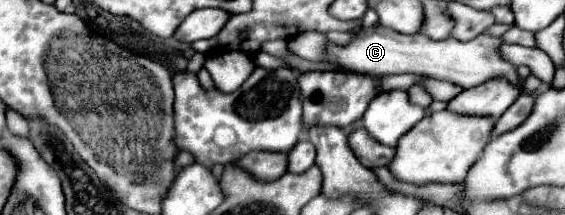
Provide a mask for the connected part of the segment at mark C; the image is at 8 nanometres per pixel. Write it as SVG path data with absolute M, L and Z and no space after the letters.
M377 27L377 29L361 29L359 35L345 47L339 47L335 43L329 43L329 59L331 63L337 63L345 69L357 71L357 73L371 73L371 75L389 75L389 73L415 73L425 75L431 79L441 79L455 83L463 89L477 87L489 79L507 79L509 83L523 89L523 79L519 77L513 63L501 57L499 37L489 35L477 35L471 41L457 41L457 39L443 39L435 41L427 35L403 35L389 27Z

